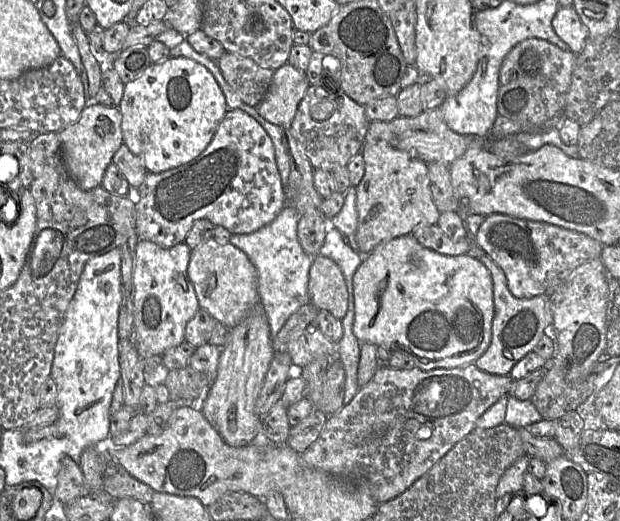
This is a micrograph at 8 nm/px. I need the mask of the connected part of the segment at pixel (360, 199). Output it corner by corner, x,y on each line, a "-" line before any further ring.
385,141
364,143
361,150
364,176
356,186
358,252
366,256
380,244
411,234
420,225
435,225
440,213
430,191
427,164

